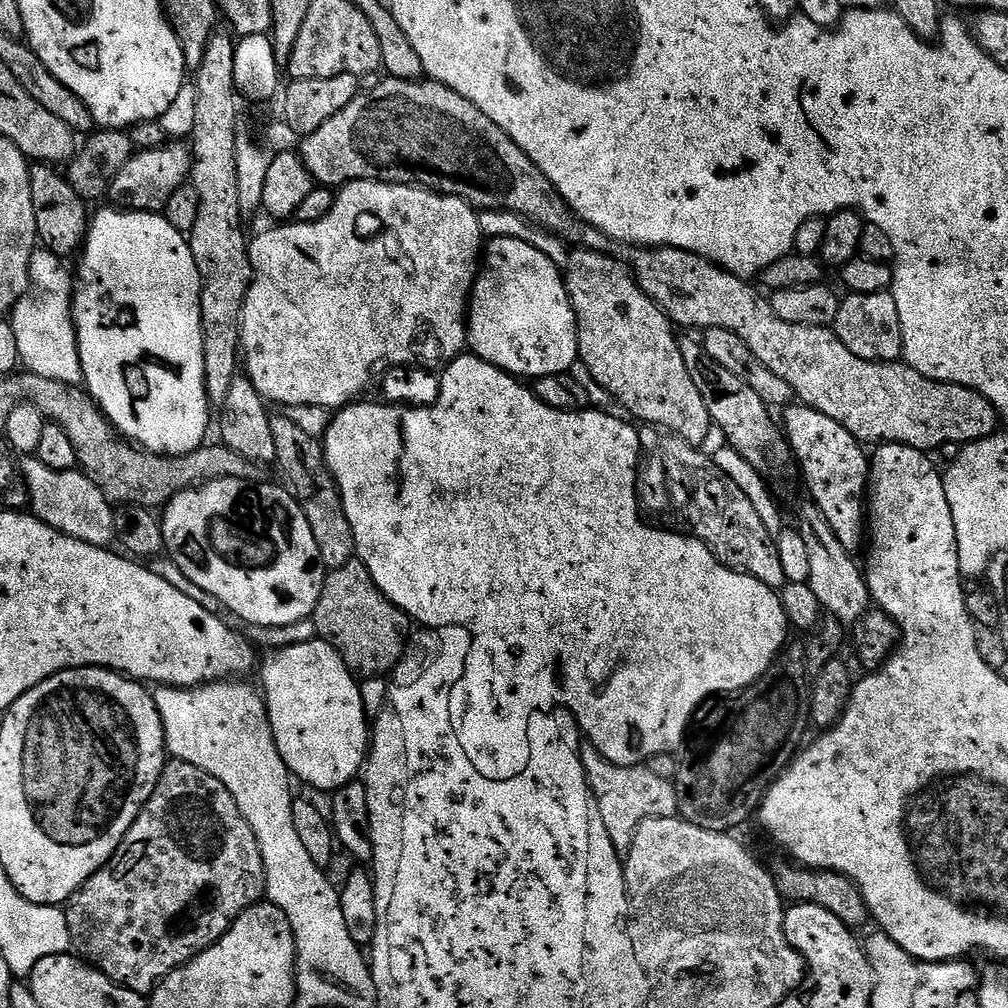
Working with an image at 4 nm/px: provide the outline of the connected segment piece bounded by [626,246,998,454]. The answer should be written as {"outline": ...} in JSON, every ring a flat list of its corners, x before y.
{"outline":[[643,246,629,247,627,252,626,263,640,283,640,288,667,314,673,325,681,329,721,328,738,334,738,338,742,338,742,342,754,350,754,358,758,358,762,366,774,370,778,378,786,378,786,383,794,390,799,403,818,410,818,414,826,414,826,418,834,418,838,426,846,426,846,430,850,430,850,434,854,434,854,438,865,446,905,444,920,452,932,454,944,443,963,446,997,435,996,408,985,396,966,386,926,378,907,362,880,364,876,360,858,358,858,354,850,354,850,350,846,350,831,327,794,326,794,322,782,322,782,318,774,314,771,299,759,287,756,289,752,285,755,283,749,282,745,277,730,274,725,268,719,268,717,264,695,256,693,252,681,248]]}

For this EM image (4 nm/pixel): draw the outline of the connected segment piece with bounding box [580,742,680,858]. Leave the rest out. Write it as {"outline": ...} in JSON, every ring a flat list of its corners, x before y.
{"outline":[[587,742,580,744,580,761,588,776,595,811,602,814,602,822,606,822,610,842,614,842,614,850,618,850,622,858,627,858,630,854,634,834,644,820,656,820,659,816,676,816,679,813,675,783,650,774,646,766,627,768,611,764,595,746]]}

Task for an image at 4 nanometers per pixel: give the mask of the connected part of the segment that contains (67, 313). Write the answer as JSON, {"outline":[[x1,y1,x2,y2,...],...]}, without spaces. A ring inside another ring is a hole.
{"outline":[[40,246,30,258,30,278,32,283,27,296,23,296,10,313,10,323,14,338,18,338,18,354,21,365,27,371,54,382,79,385,84,379,80,361,80,351,76,341,76,322,72,319,72,294,74,291,74,272,68,269,69,261,63,256,55,256,50,249]]}

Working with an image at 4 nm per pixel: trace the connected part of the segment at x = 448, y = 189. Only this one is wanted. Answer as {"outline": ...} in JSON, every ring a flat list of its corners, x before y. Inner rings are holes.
{"outline":[[427,78,419,80,385,79,383,84,373,92,354,97,350,102,350,106,338,110,338,114,334,114,334,118,330,118,330,122,322,122,322,126,318,126,318,130,314,130,309,136,303,137,299,143,298,154,304,159,306,170,310,170,313,181,320,186,343,186,352,184,356,180,380,180,383,184,414,184,422,188,429,188,432,192,439,192,442,196,457,196,458,199,466,201,467,204,471,204,477,210,513,212,515,216,523,216,528,223,535,224,537,228,543,228,545,232,551,232,553,236,559,236,565,242,580,240,584,236,584,240,580,241,582,241,583,247,588,248,591,252,616,254,622,248,619,240,611,240,605,232,599,232,597,228,586,227,584,221,556,193,556,187,550,182,550,178,546,178,546,174,542,174,542,170,538,170,536,163,497,124,490,122,490,118,486,118,486,114,482,114,482,110,478,110,478,106,474,106,474,102,462,98,462,94,450,90,444,84,437,84,434,80]]}

